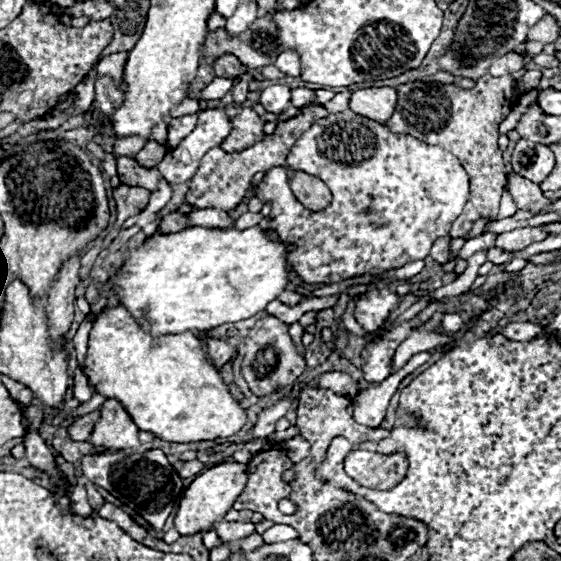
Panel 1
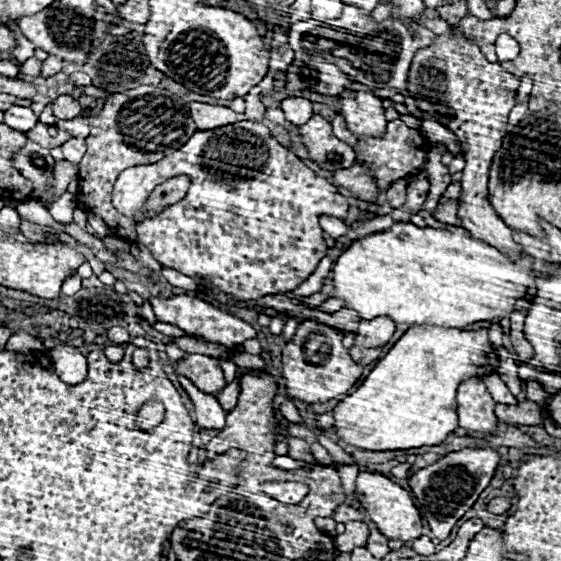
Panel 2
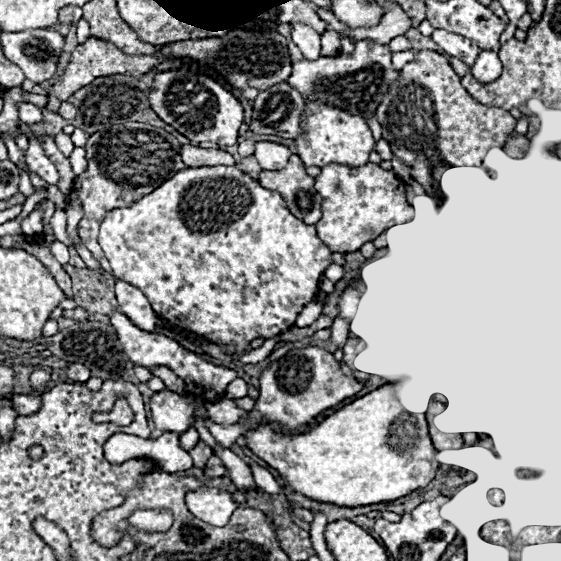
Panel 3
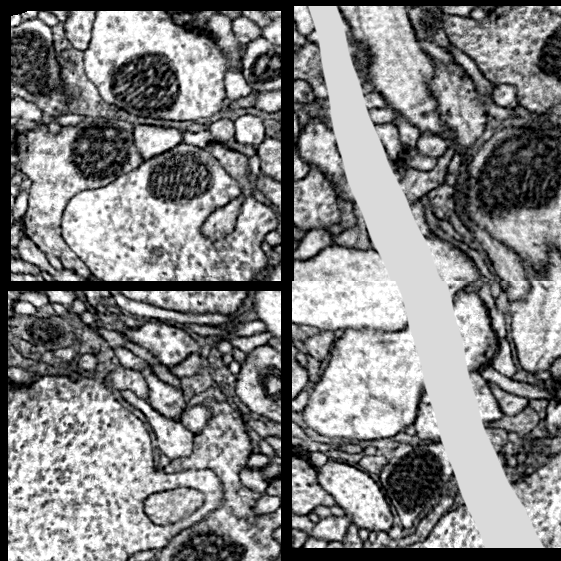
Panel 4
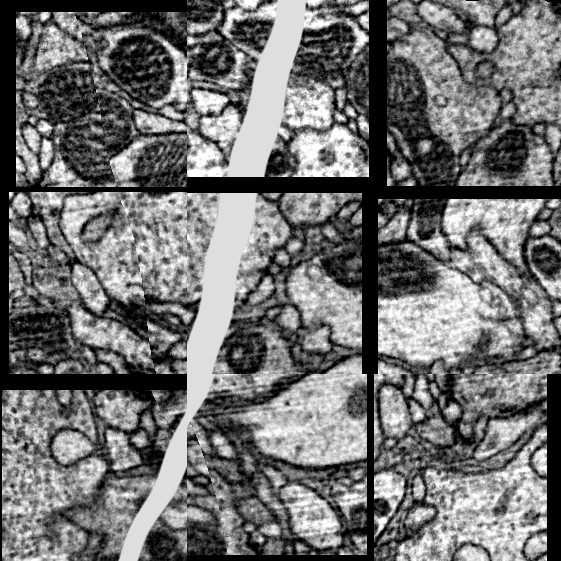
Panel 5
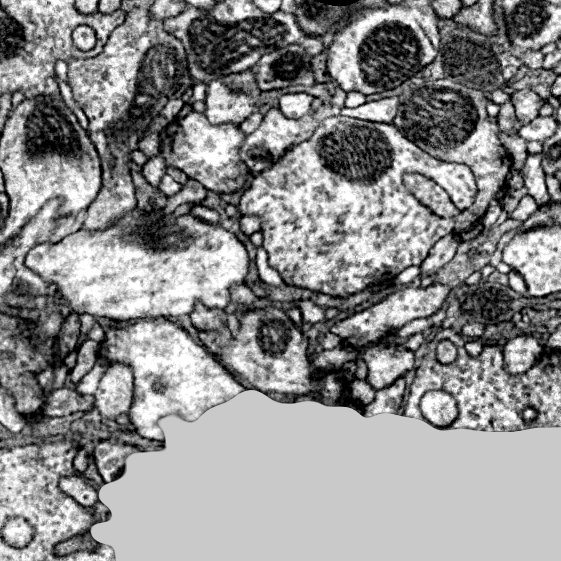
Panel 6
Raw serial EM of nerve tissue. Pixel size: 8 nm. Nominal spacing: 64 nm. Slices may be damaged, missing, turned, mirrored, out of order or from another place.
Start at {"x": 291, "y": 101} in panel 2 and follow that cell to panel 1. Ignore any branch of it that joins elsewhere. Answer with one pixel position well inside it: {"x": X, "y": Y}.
{"x": 275, "y": 99}

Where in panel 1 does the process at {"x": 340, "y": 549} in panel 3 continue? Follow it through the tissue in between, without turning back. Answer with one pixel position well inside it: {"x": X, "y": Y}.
{"x": 210, "y": 495}

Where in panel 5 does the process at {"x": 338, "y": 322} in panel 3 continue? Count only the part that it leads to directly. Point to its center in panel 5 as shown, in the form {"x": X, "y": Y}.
{"x": 289, "y": 319}

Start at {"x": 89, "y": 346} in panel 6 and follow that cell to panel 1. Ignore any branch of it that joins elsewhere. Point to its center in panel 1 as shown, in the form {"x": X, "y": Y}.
{"x": 83, "y": 391}

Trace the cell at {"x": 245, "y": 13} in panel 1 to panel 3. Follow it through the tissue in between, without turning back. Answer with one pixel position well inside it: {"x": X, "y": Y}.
{"x": 308, "y": 40}

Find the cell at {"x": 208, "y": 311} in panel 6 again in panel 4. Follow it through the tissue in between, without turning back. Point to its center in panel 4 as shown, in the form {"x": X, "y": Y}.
{"x": 318, "y": 347}

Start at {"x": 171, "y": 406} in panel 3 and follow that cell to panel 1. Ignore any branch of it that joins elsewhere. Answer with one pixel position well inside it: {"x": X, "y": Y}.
{"x": 375, "y": 357}

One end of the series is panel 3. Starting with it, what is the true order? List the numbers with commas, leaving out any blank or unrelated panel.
3, 5, 6, 2, 4, 1

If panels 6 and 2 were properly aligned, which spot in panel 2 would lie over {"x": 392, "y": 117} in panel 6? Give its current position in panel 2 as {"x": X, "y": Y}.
{"x": 197, "y": 123}

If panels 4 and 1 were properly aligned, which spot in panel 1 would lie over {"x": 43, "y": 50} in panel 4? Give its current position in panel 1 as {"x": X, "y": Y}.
{"x": 481, "y": 6}

